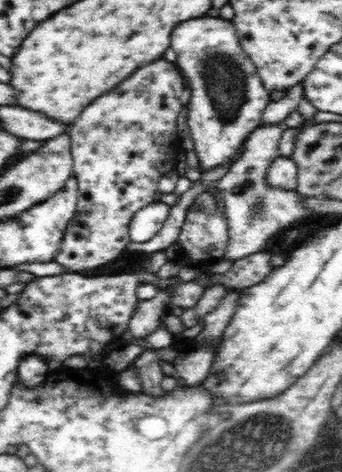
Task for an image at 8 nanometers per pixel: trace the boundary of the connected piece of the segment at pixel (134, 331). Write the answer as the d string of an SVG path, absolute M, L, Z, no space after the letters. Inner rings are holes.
M158 289L154 298L140 300L129 320L129 331L134 338L150 336L154 330L162 328L160 320L171 307L171 292Z

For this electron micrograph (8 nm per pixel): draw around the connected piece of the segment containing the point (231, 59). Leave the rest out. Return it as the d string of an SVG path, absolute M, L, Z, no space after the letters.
M220 16L186 20L172 32L172 50L177 56L175 64L180 64L185 84L191 90L187 119L198 164L204 170L216 168L228 162L246 142L244 138L260 126L266 105L272 102L270 93L239 43L232 21Z

